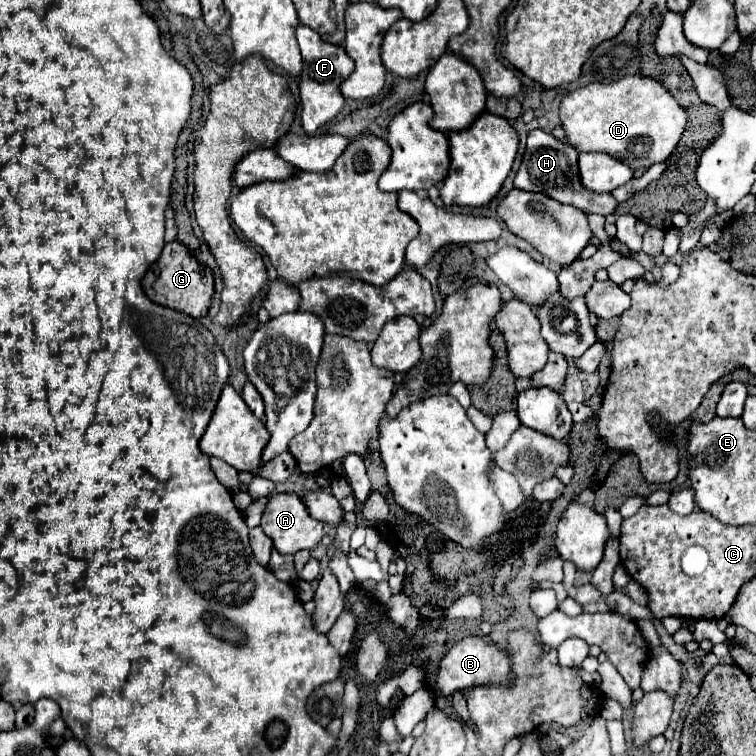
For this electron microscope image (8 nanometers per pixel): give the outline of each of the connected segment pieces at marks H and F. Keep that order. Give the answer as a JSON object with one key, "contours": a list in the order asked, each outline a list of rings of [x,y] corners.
{"contours":[[[[532,130],[528,134],[526,152],[520,164],[520,170],[514,178],[514,186],[526,192],[542,192],[550,198],[572,204],[572,190],[582,190],[582,182],[578,180],[578,152],[570,148],[570,144],[558,140],[556,136],[544,132],[544,130]]],[[[300,24],[296,28],[296,40],[300,44],[302,62],[304,62],[304,68],[298,78],[300,104],[302,104],[302,126],[304,126],[306,134],[316,134],[316,130],[322,124],[330,122],[344,106],[344,96],[342,96],[338,84],[342,80],[346,80],[346,76],[350,76],[350,72],[354,70],[354,62],[350,60],[350,56],[344,52],[342,46],[326,42],[316,30],[312,30],[308,26]]]]}

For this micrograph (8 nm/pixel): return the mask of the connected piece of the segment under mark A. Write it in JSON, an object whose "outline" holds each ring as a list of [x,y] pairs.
{"outline":[[[274,494],[262,514],[262,530],[272,538],[274,548],[280,554],[296,554],[300,550],[312,550],[322,540],[322,522],[314,520],[298,494]]]}

